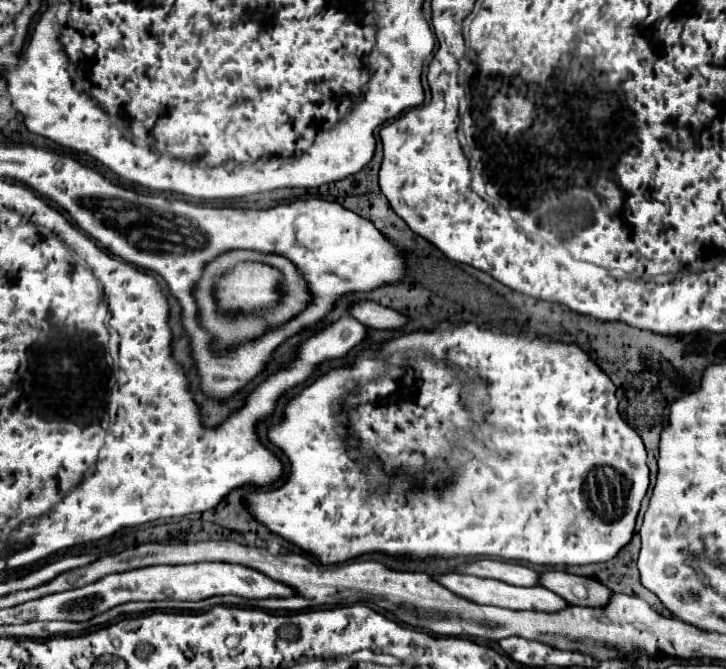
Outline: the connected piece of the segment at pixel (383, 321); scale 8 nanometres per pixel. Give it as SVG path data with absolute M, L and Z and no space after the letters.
M356 301L350 307L350 315L374 329L398 329L406 323L406 319L400 313L396 313L394 309L382 307L374 301Z

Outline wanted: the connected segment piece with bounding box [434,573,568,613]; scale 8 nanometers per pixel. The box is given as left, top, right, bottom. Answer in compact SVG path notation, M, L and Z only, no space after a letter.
M450 573L450 575L442 575L442 577L434 577L434 579L440 581L444 587L448 587L450 591L454 591L474 603L482 603L482 605L496 605L496 607L506 607L506 609L548 611L548 613L556 613L558 609L566 609L566 605L568 605L562 597L548 591L546 587L516 587L510 583L502 583L498 579L482 579L482 577L460 575L460 573Z

